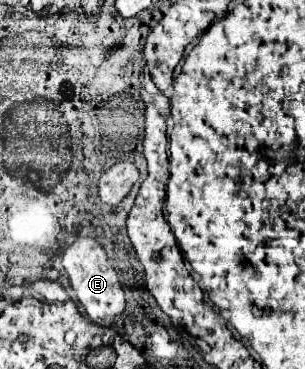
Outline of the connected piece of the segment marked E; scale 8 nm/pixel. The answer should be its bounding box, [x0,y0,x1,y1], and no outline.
[62,236,126,322]

